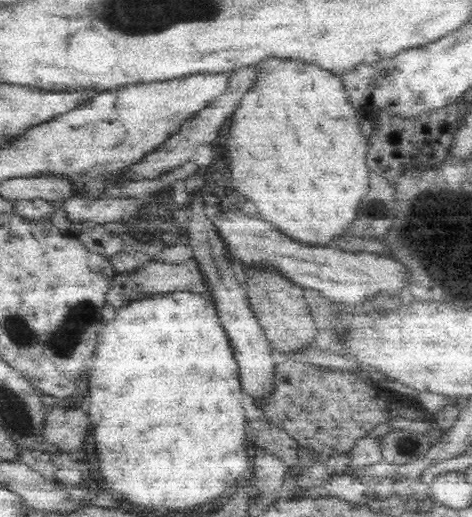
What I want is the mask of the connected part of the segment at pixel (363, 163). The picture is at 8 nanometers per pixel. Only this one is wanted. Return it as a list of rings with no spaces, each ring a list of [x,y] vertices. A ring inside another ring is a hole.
[[[266,60],[262,66],[268,70],[264,80],[244,96],[230,126],[228,152],[234,188],[254,204],[262,220],[274,224],[275,229],[294,243],[339,248],[338,239],[354,234],[351,228],[360,218],[358,208],[370,190],[369,140],[360,131],[352,108],[346,104],[340,80],[334,74],[286,60]]]

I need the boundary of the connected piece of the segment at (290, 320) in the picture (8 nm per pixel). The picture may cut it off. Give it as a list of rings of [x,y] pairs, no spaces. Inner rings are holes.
[[[250,268],[241,270],[246,270],[247,275],[247,287],[244,288],[246,301],[270,345],[270,350],[276,356],[304,354],[312,346],[312,342],[316,342],[316,334],[320,329],[312,319],[308,302],[302,291],[303,287],[294,284],[276,271]]]

